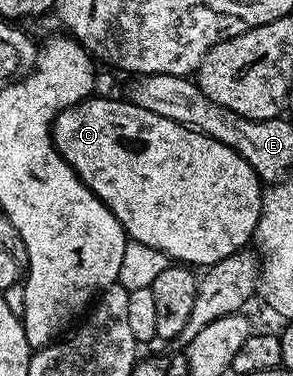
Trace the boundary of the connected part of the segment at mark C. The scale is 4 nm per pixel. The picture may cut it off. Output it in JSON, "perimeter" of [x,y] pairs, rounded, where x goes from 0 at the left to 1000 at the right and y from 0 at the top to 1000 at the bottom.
{"perimeter":[[[321,253],[300,269],[273,269],[263,279],[229,285],[181,322],[181,383],[208,404],[215,426],[259,455],[263,473],[386,564],[392,582],[406,582],[440,641],[471,641],[502,657],[529,657],[594,697],[628,699],[645,710],[730,705],[775,689],[775,678],[819,673],[853,649],[863,617],[877,612],[877,585],[891,569],[898,484],[857,444],[857,434],[843,434],[843,423],[829,423],[829,412],[816,412],[788,391],[747,380],[747,370],[720,370],[672,343],[642,343],[631,332],[597,327],[584,316],[556,316],[556,306],[529,306],[529,295],[502,295],[437,263],[382,269],[372,258]]]}

